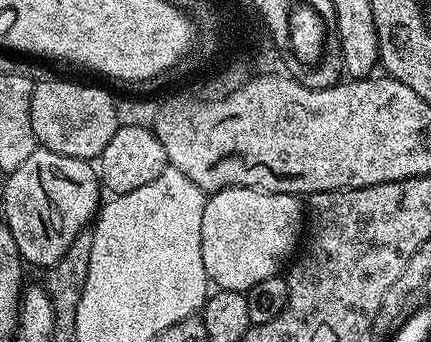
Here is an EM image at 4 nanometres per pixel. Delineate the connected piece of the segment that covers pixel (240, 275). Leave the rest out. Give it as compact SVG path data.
M239 186L212 194L202 212L201 223L202 258L208 280L218 289L246 292L254 284L276 276L286 266L285 261L294 256L303 237L305 207L300 201L296 194L267 193Z

